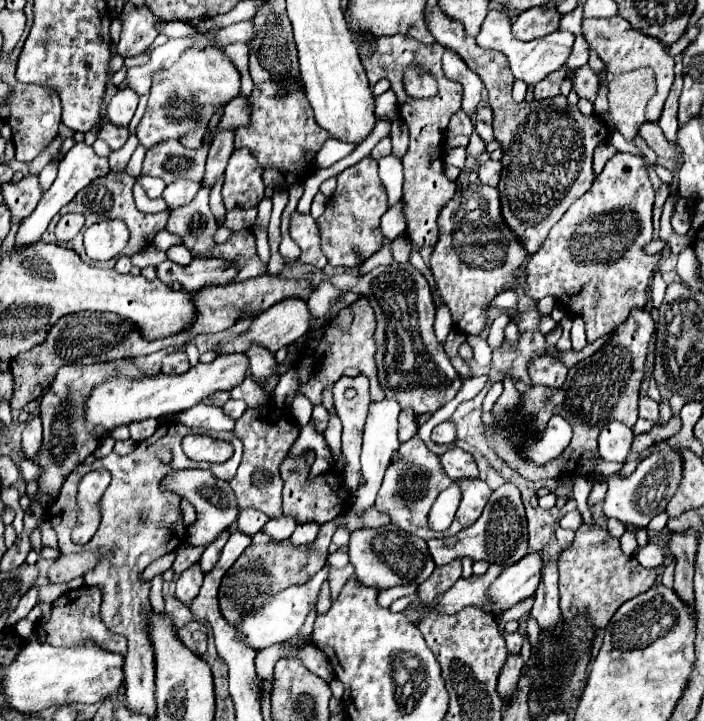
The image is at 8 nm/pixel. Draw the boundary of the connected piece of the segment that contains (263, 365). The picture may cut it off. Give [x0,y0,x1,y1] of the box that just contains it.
[246,348,276,380]

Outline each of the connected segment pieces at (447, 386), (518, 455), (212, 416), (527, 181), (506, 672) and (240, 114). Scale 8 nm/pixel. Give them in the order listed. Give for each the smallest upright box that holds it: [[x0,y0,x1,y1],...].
[[332,264,462,414],[486,310,654,480],[176,404,236,432],[424,6,610,254],[498,654,524,702],[216,94,250,132]]

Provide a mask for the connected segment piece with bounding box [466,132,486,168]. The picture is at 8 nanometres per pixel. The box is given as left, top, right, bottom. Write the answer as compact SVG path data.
M474 132L474 134L470 136L470 144L466 146L466 152L468 152L468 164L466 164L466 168L472 168L472 166L474 166L476 156L478 156L478 154L482 154L484 150L486 150L484 140Z

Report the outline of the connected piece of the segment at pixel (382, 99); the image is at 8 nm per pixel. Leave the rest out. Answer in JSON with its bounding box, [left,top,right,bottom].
[376,90,398,122]

